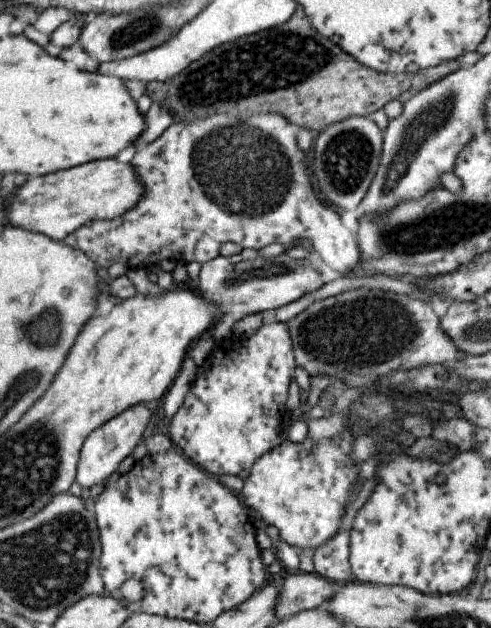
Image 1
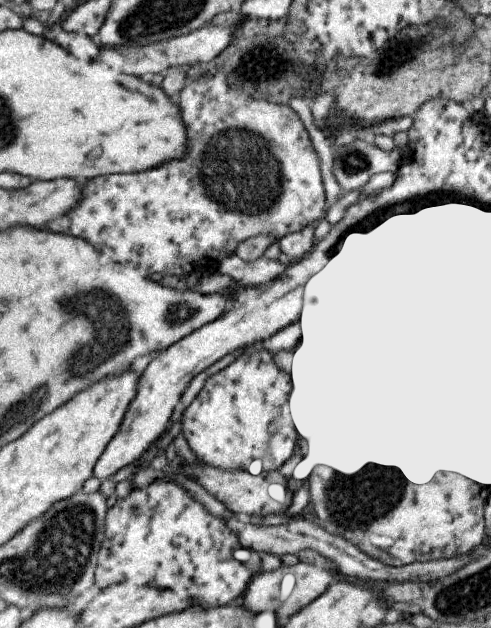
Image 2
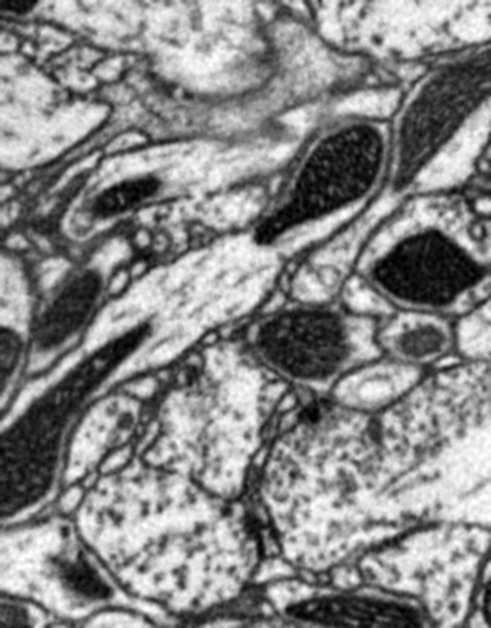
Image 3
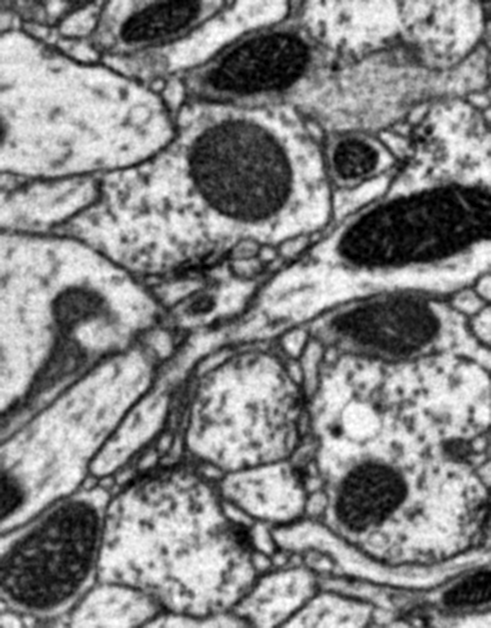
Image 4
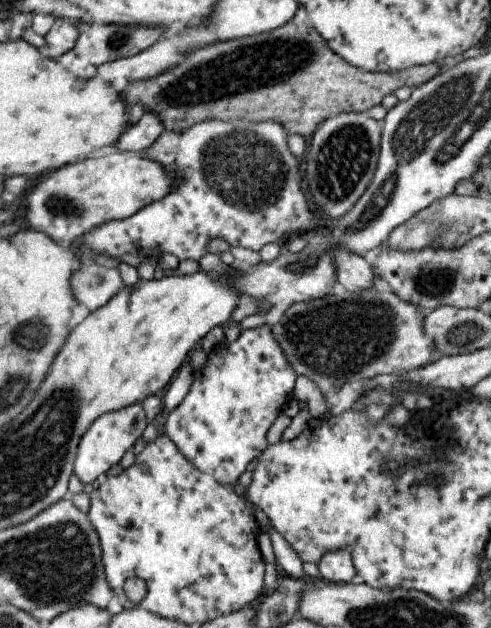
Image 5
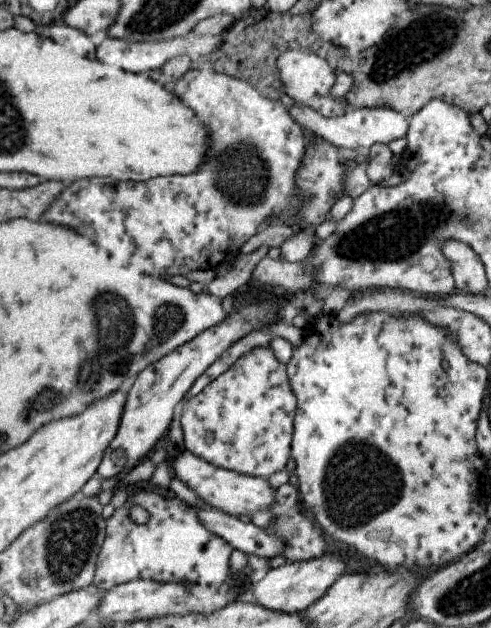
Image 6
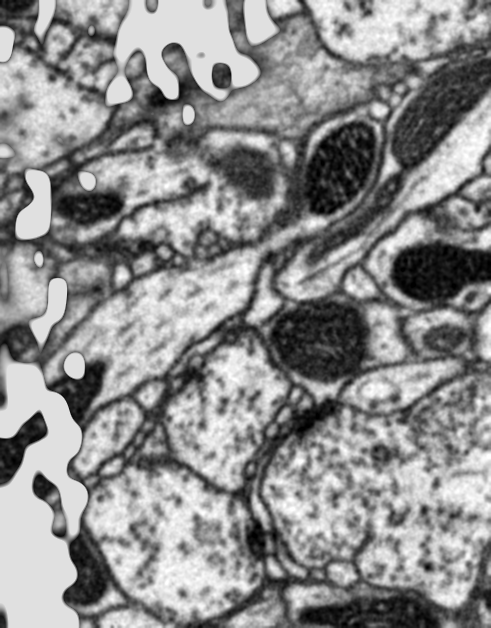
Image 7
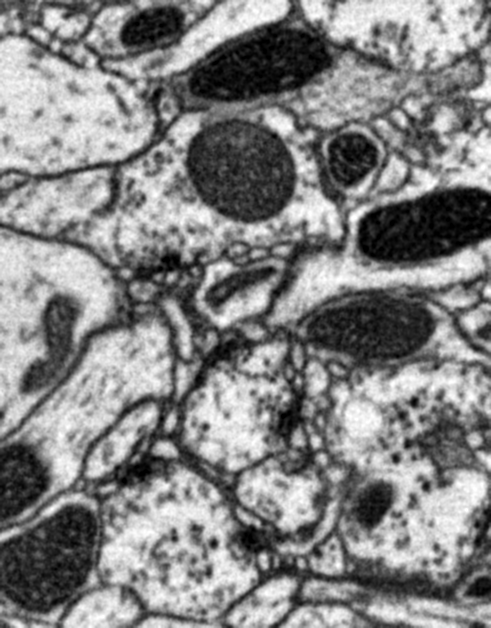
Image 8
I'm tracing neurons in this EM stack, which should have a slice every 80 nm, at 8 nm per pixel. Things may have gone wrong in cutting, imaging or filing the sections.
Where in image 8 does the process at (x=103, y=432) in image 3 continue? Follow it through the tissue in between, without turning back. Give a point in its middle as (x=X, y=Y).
(x=107, y=455)

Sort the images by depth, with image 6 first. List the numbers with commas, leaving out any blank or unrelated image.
6, 2, 4, 8, 1, 5, 7, 3

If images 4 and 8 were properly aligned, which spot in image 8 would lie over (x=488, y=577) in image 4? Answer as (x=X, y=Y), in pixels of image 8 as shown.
(x=488, y=577)

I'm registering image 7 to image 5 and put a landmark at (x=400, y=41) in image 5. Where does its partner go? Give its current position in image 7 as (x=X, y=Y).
(x=400, y=41)

